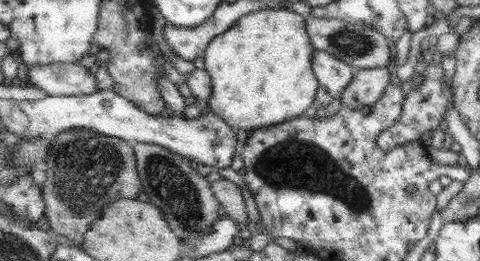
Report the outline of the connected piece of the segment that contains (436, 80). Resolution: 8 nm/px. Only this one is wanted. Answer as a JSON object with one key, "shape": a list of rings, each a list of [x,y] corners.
{"shape":[[[430,61],[428,67],[422,73],[422,82],[419,86],[412,88],[405,94],[401,103],[401,112],[391,126],[384,128],[376,138],[376,144],[380,149],[387,149],[405,144],[406,142],[420,141],[421,134],[430,132],[438,127],[439,122],[444,120],[444,114],[452,100],[452,88],[445,83],[445,74],[440,65]]]}

